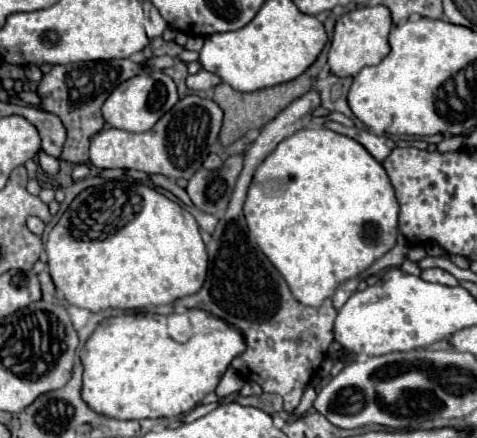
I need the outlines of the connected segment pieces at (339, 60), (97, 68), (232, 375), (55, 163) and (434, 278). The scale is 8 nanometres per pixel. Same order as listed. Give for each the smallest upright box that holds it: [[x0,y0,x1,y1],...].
[[329,6,391,76],[37,58,141,164],[215,368,245,398],[37,150,59,174],[421,268,459,286]]

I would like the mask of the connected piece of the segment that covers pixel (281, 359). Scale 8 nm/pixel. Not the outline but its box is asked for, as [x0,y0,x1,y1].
[195,90,337,412]

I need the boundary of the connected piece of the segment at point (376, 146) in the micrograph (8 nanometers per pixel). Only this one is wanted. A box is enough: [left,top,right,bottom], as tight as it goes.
[325,122,395,162]

